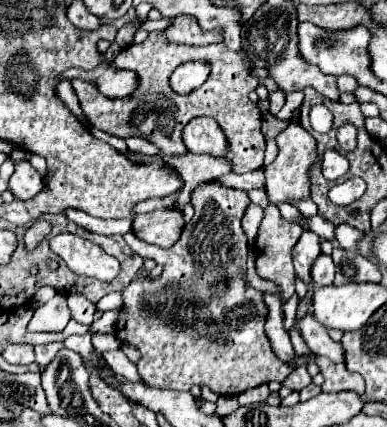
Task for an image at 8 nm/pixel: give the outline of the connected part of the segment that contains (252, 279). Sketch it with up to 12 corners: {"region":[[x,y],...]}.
{"region":[[254,252],[248,254],[248,282],[260,292],[280,294],[274,282],[256,274]]}

